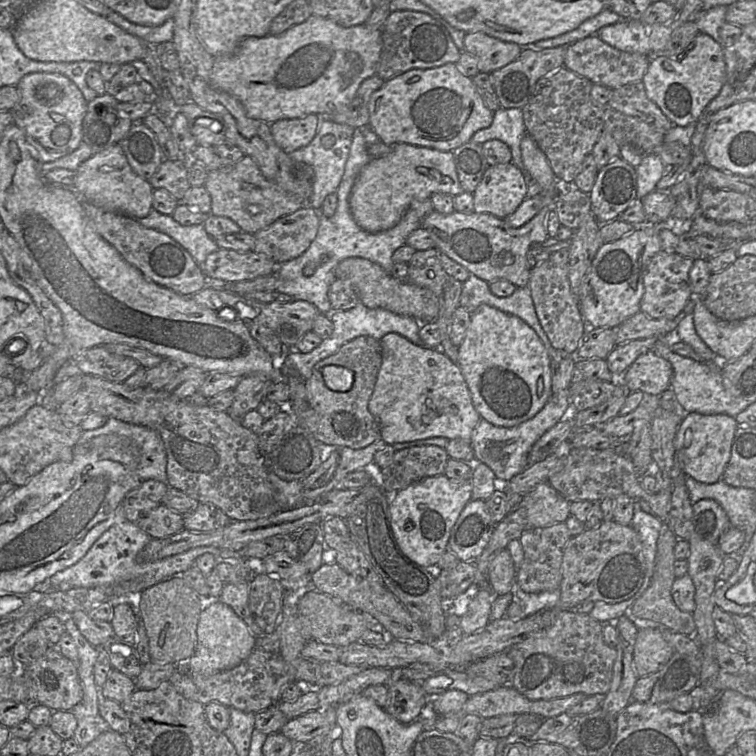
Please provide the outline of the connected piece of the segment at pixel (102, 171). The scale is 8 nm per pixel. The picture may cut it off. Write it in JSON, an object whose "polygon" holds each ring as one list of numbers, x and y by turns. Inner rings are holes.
{"polygon":[[120,143,94,153,76,170,73,189,82,199,110,212,131,218,146,217,152,210,153,188,131,169]]}

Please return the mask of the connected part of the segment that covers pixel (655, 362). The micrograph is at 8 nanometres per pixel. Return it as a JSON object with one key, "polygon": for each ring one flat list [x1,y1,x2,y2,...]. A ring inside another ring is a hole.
{"polygon":[[648,351,638,356,620,378,631,392,642,391,651,395,662,395,670,391,670,383,673,375,672,365,654,351]]}

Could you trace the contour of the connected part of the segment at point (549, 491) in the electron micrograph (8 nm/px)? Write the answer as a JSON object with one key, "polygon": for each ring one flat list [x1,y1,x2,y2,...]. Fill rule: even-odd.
{"polygon":[[548,482,540,483,523,495,527,528,545,528,565,523,570,516,570,502]]}

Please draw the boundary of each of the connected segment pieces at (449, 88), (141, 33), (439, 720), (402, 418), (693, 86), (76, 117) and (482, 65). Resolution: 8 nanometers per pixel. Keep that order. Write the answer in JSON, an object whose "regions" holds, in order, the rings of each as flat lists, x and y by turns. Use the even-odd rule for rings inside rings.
{"regions":[[[456,63,428,69,411,69,385,81,371,94,368,111,369,126,386,145,405,143,451,152,468,143,474,133,488,128,493,121,493,112,485,106,472,78,465,76]],[[113,10,109,11,106,19,116,24,126,32,136,36,146,44,158,44,170,41,173,38,173,19,168,19,161,25,145,26,130,22]],[[447,690,428,696,430,696,428,710,435,715,433,728,441,732,455,733,460,722,458,712,464,706,469,695,460,690]],[[387,333,379,339,382,361,377,374,368,410,376,421,380,438,388,445,411,442,431,437,462,439,470,442,472,430,481,416,475,409,468,386,457,364,441,348,428,348,411,343,396,333]],[[699,33,677,56,652,56,642,79,647,97,661,109,673,125,681,127,698,121,705,107,720,92,725,80,724,47,704,33]],[[34,72,17,84,19,101,14,107,14,124,22,129,32,155,41,163,73,152,82,142,82,123,88,102,79,88,59,73]],[[484,32,466,33,464,52,473,55,478,62,479,72,492,73,514,61,522,46,487,35]]]}

